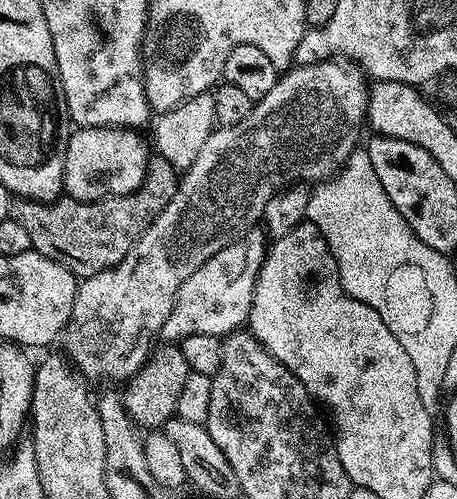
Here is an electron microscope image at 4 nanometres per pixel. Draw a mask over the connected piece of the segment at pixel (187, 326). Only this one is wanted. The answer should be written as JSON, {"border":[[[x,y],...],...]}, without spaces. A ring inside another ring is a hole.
{"border":[[[246,230],[220,247],[179,289],[175,305],[161,326],[160,334],[169,341],[179,341],[186,335],[207,333],[223,337],[240,328],[248,320],[253,304],[255,281],[265,260],[267,235],[264,230]]]}

